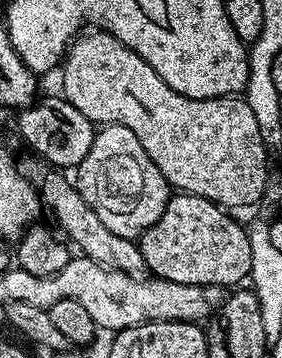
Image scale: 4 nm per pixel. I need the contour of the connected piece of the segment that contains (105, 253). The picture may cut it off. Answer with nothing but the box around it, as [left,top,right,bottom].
[40,170,144,273]

